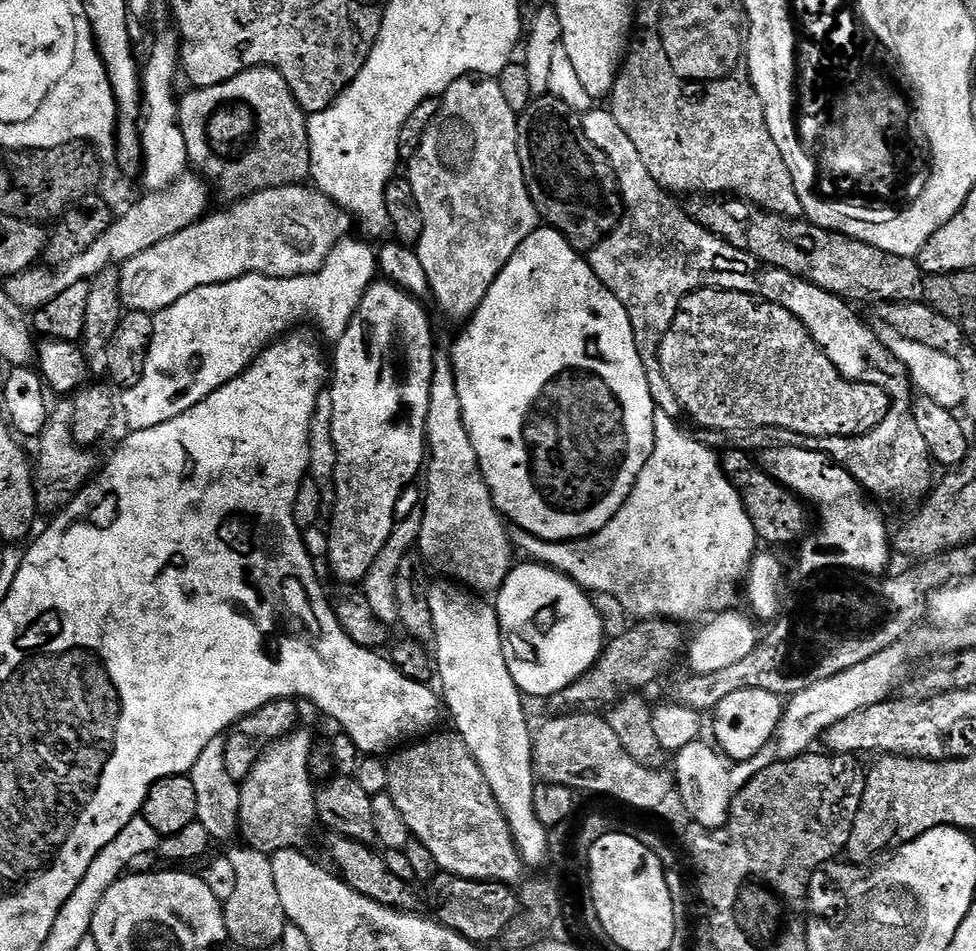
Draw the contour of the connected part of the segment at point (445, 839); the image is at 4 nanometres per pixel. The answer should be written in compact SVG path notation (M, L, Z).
M455 734L436 735L429 735L419 742L401 747L401 752L393 760L387 761L387 793L391 796L394 806L402 810L402 818L406 818L406 826L413 837L420 840L422 846L430 850L430 854L434 854L437 869L467 880L494 880L507 885L511 885L512 880L519 881L525 875L526 865L520 859L520 850L512 837L504 812L498 806L478 762L470 754L462 737Z

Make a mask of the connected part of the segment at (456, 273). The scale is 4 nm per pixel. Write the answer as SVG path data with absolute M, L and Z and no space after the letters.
M475 75L464 76L460 80L454 81L446 89L439 101L434 122L430 122L426 134L422 134L416 152L407 161L406 179L414 190L414 198L418 202L418 210L420 211L420 225L422 226L420 241L414 247L422 262L422 270L426 272L426 282L431 299L436 299L441 314L449 316L452 320L464 322L474 315L480 303L486 298L490 286L494 286L498 274L502 274L506 262L510 262L510 258L514 258L518 246L522 246L522 242L526 242L526 238L530 238L530 234L536 231L538 227L538 213L528 193L522 162L518 158L517 119L518 114L514 110L510 110L509 103L506 102L505 95L499 89L499 82L496 78L477 78Z

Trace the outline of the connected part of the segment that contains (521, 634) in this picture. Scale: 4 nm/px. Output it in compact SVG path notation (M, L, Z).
M535 562L523 563L517 563L508 573L506 582L495 597L494 607L500 619L500 633L504 635L504 653L514 682L525 697L547 698L558 694L558 690L566 690L570 682L582 678L582 674L586 674L586 670L594 666L606 643L604 620L600 617L599 610L592 605L593 597L576 581L554 568Z

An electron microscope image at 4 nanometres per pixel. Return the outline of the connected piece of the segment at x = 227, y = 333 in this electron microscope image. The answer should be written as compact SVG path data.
M337 239L335 246L330 250L330 254L326 258L326 262L316 272L302 274L301 276L263 276L262 274L247 272L242 278L234 278L230 282L211 284L210 286L202 286L198 290L190 290L190 294L182 294L182 298L178 298L178 302L174 302L174 306L166 306L166 310L155 313L154 334L150 342L150 354L146 358L146 366L142 370L142 378L138 381L138 386L123 389L122 395L118 400L122 412L124 408L124 420L129 424L127 427L133 432L141 432L142 430L150 430L154 426L162 426L162 422L170 422L170 418L178 418L178 414L186 414L186 410L198 406L198 402L202 402L210 394L214 394L214 390L218 390L223 384L230 382L236 376L242 375L269 344L281 339L293 326L303 325L300 324L303 320L309 320L310 323L317 324L317 326L320 327L321 334L324 335L329 342L340 340L342 334L346 334L346 326L350 324L350 318L354 316L354 310L358 308L358 302L362 300L366 294L366 290L378 276L377 249L375 247L371 248L371 246L368 245L371 243L369 243L367 239L359 239L360 240Z

